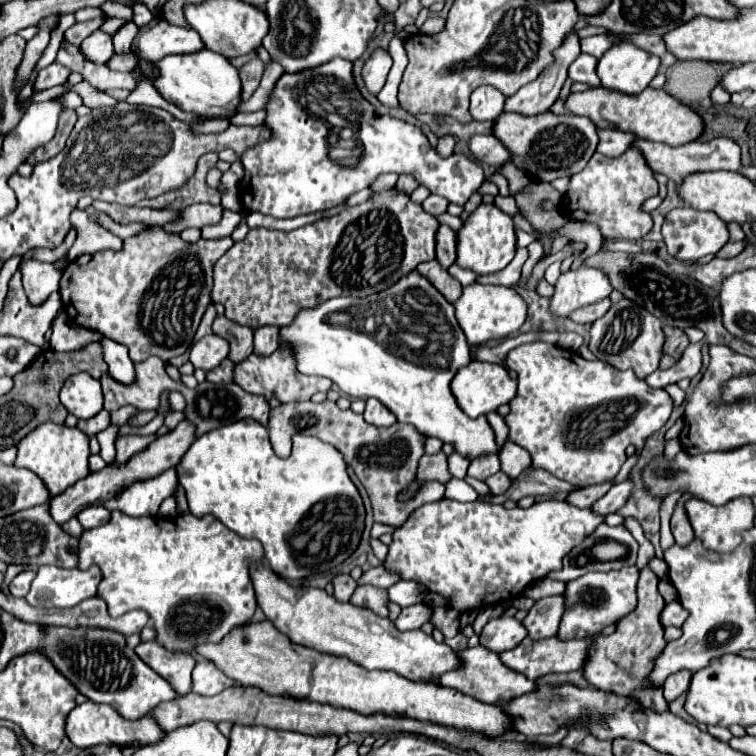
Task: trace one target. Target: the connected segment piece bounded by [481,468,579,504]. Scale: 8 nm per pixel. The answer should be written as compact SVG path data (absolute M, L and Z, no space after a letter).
M525 470L523 476L517 476L515 478L515 484L501 496L489 496L489 498L481 498L483 502L487 504L503 504L505 500L519 500L523 496L553 496L553 494L559 494L559 492L573 492L573 490L579 490L579 488L573 488L573 484L569 482L563 482L555 476L551 476L549 472L543 472L543 470Z

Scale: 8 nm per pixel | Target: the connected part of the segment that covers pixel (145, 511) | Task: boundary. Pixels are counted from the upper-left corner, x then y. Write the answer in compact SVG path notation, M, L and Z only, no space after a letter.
M171 468L153 480L137 482L125 488L121 496L105 502L103 506L107 506L109 510L119 510L127 516L155 516L159 504L175 492L173 490L175 486L177 486L177 472L175 468Z

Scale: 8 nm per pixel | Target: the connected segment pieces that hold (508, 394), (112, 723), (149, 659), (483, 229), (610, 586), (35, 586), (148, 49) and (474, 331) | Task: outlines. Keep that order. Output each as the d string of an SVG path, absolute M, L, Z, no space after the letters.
M471 362L469 366L461 368L453 378L451 388L459 408L471 418L479 418L479 416L487 416L489 412L495 412L501 404L509 404L513 400L513 394L517 394L517 382L509 376L509 372L503 366L491 362Z
M83 702L81 706L75 706L65 724L65 734L67 738L79 746L79 748L91 748L97 744L117 744L117 746L145 746L153 744L159 738L165 736L157 722L151 716L143 716L141 720L125 720L121 714L117 714L113 708L107 704L93 704L93 702Z
M157 640L141 642L135 652L139 658L151 666L161 678L165 678L179 696L191 692L191 672L195 668L195 658L185 652L171 652Z
M481 204L457 232L457 264L473 270L477 276L493 274L505 268L515 256L515 228L513 220L503 214L495 204Z
M627 566L621 570L611 570L611 572L591 572L577 580L567 582L567 590L565 590L567 610L561 620L557 636L561 640L585 638L595 632L601 632L603 626L607 624L617 624L637 604L637 594L635 594L637 578L639 578L637 566Z
M41 566L25 600L37 608L71 608L95 596L99 582L101 570L97 566L89 570Z
M153 18L147 26L139 28L131 52L137 58L145 60L161 60L163 56L171 54L193 54L203 50L203 42L193 32L193 28L171 26L161 18Z
M473 282L463 288L461 298L453 304L457 312L457 322L467 336L469 344L483 344L487 340L501 340L511 332L517 332L527 316L527 304L523 298L507 286L483 286Z

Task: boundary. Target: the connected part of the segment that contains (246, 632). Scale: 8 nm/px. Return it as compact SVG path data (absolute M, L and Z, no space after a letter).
M249 622L233 628L219 644L201 644L195 648L199 656L217 664L221 672L231 676L241 686L257 686L265 694L291 696L299 700L311 700L319 704L333 704L337 708L351 708L361 714L385 712L391 716L409 716L417 720L431 720L443 726L455 726L459 730L469 728L483 732L489 738L497 738L511 730L511 720L495 704L485 704L439 684L417 684L405 680L397 672L365 672L357 668L345 656L325 656L287 640L285 634L269 622Z

